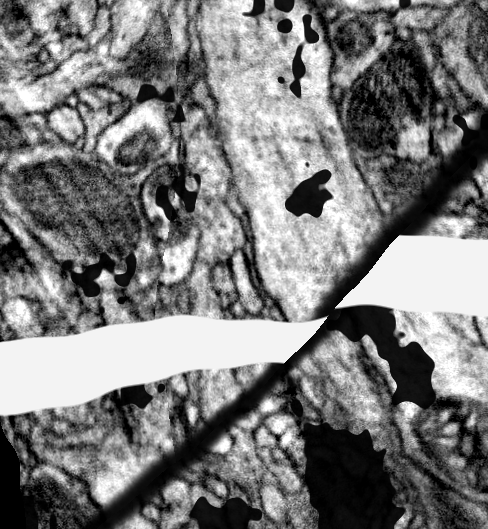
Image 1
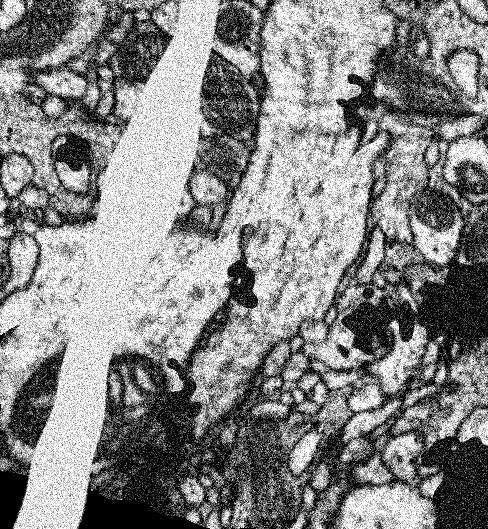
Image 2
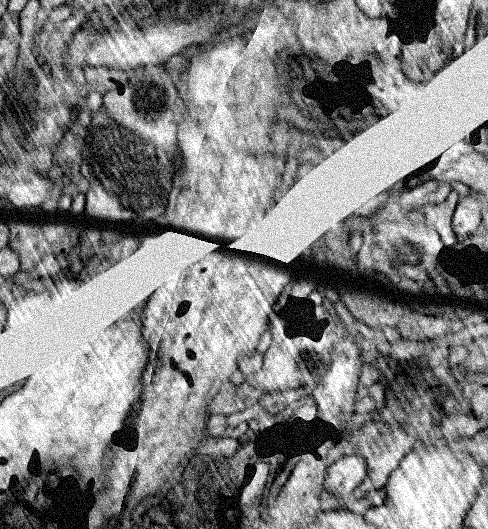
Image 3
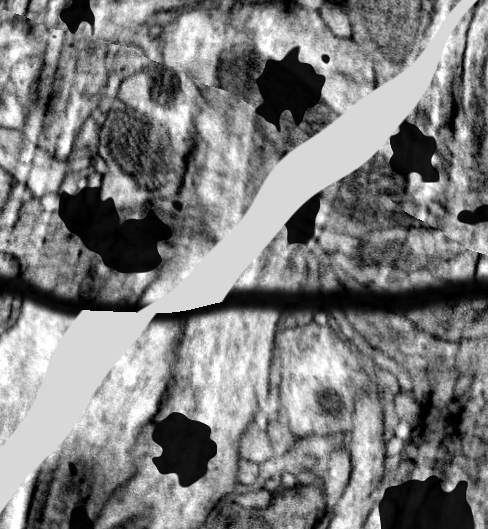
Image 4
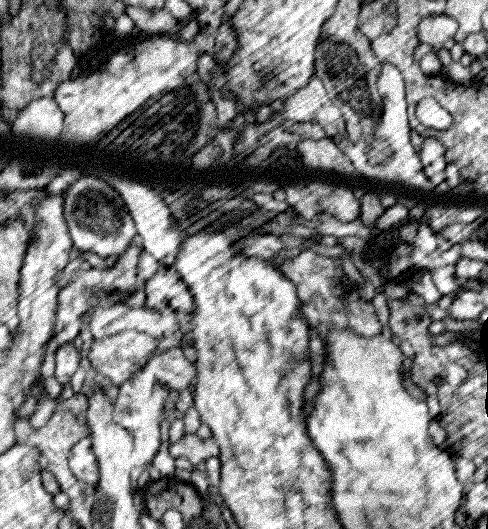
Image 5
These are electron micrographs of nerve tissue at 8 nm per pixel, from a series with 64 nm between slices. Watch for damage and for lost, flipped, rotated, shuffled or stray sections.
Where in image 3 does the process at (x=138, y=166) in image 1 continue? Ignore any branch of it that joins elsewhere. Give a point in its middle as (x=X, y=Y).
(x=417, y=251)

